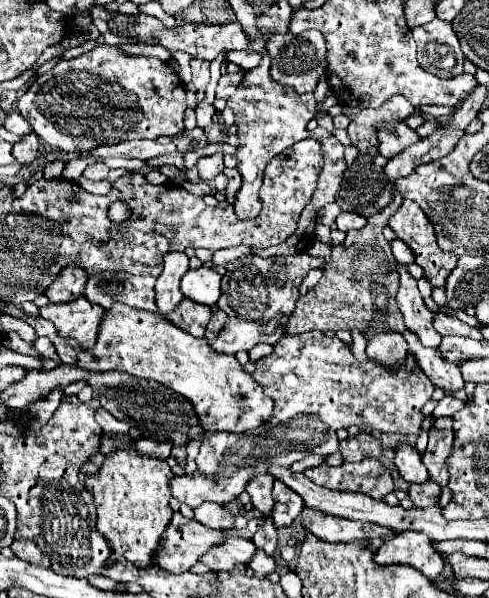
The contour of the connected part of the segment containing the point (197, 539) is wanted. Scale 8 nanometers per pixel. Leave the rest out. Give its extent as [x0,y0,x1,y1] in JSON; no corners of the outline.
[157,510,267,574]

